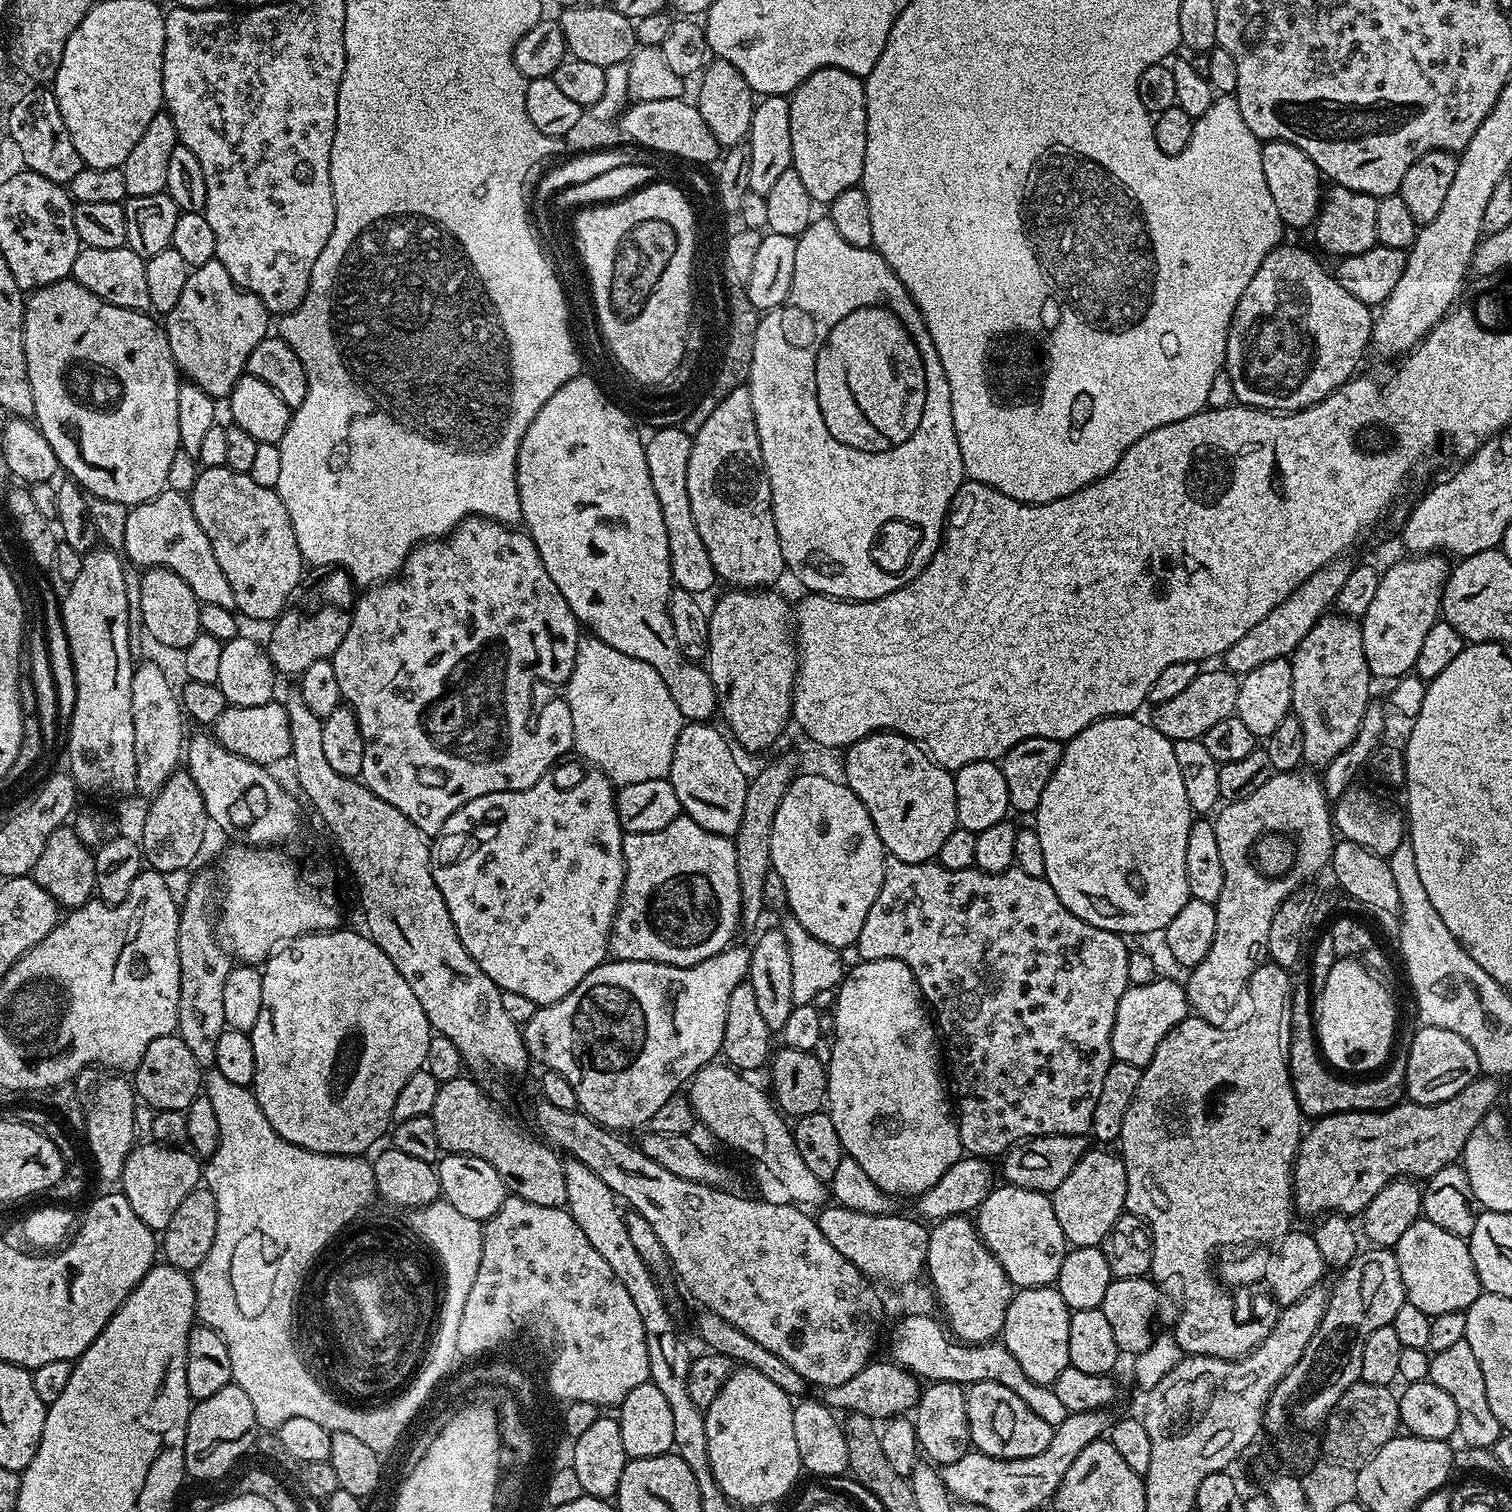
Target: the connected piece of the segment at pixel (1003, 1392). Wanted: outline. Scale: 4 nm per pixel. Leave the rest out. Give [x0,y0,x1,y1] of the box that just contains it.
[967,1382,1054,1460]

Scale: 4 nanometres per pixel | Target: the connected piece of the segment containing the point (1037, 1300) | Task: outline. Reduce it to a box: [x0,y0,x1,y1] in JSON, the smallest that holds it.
[1002,1286,1072,1385]

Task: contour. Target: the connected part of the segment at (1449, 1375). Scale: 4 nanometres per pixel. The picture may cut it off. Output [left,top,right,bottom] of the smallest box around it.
[1428,1340,1502,1448]

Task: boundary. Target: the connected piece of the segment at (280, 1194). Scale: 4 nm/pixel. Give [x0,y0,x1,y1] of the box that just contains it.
[191,1070,406,1454]

